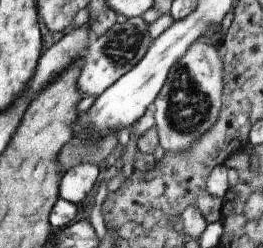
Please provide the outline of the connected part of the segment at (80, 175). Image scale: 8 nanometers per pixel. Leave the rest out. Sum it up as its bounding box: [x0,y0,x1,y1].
[58,164,104,205]

